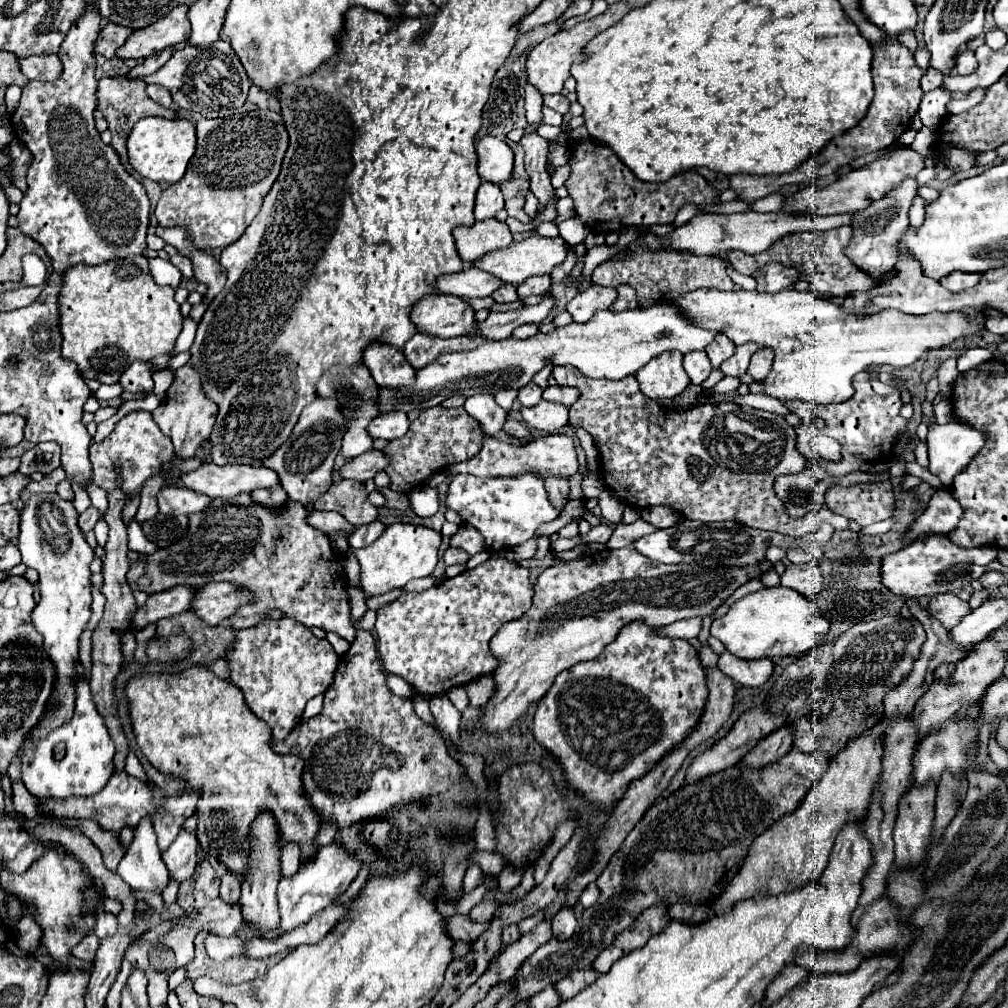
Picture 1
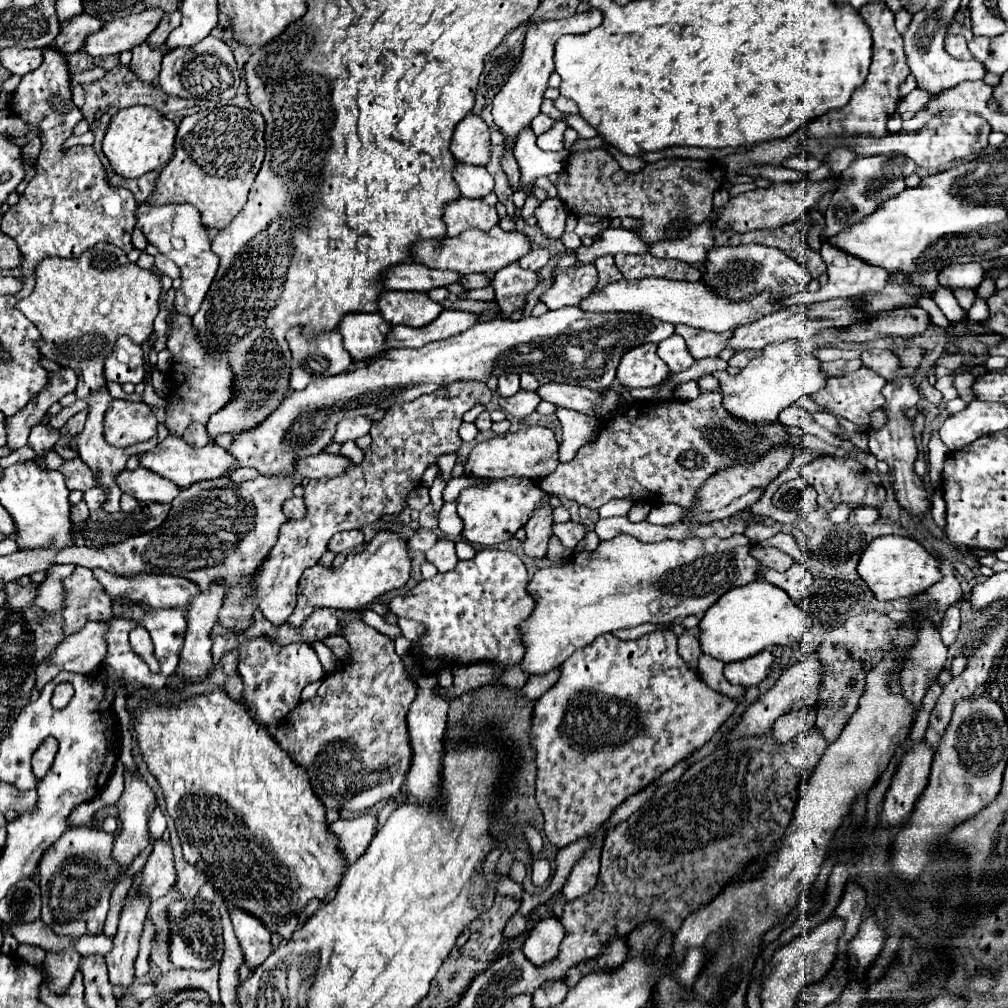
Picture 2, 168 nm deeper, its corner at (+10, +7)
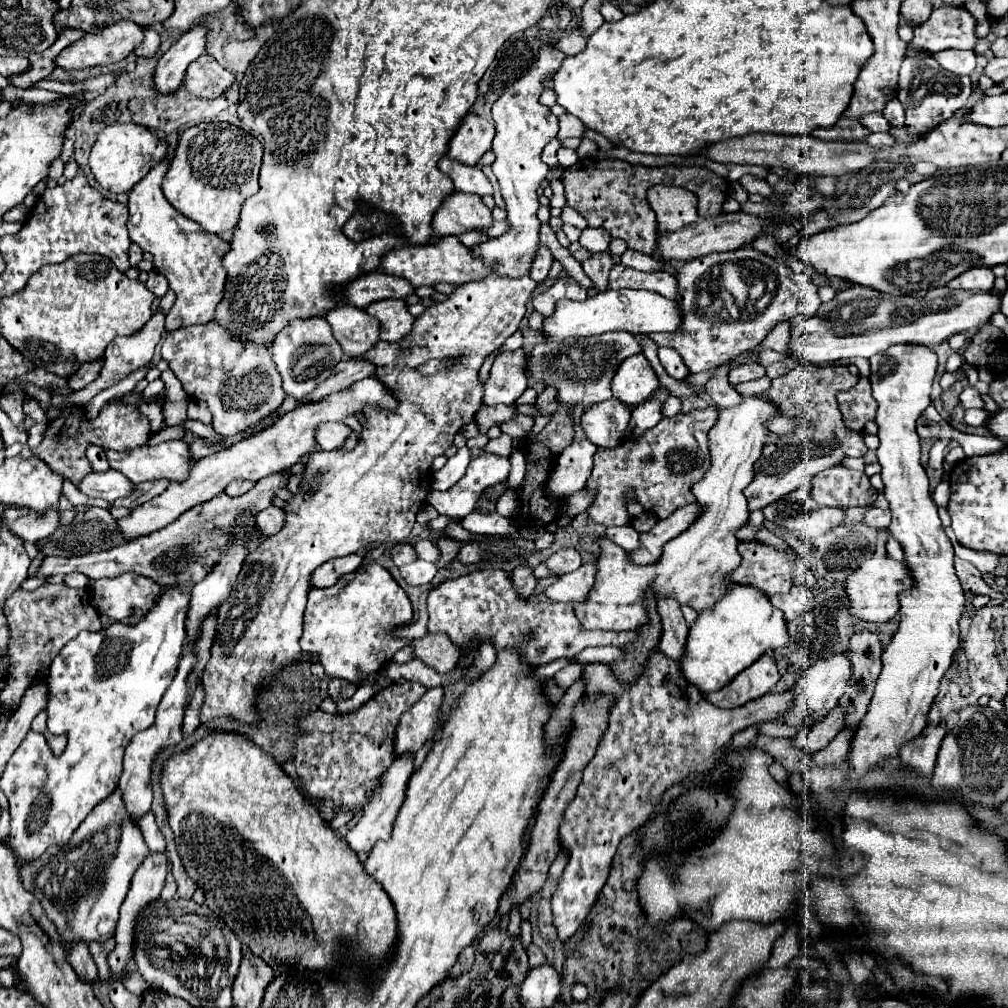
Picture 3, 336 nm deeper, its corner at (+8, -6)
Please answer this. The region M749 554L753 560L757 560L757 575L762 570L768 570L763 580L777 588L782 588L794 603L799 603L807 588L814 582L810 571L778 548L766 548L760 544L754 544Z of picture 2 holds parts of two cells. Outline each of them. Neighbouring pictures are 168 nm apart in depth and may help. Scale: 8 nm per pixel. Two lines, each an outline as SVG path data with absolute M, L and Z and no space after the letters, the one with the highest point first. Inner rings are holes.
M754 544L749 550L750 557L757 560L757 575L762 570L775 570L776 572L786 572L794 562L794 558L784 553L778 548L769 548Z
M794 561L786 572L768 570L764 574L763 580L766 580L766 582L777 588L782 588L782 591L786 592L794 603L799 603L803 594L806 593L807 588L811 587L814 582L814 577L802 564Z

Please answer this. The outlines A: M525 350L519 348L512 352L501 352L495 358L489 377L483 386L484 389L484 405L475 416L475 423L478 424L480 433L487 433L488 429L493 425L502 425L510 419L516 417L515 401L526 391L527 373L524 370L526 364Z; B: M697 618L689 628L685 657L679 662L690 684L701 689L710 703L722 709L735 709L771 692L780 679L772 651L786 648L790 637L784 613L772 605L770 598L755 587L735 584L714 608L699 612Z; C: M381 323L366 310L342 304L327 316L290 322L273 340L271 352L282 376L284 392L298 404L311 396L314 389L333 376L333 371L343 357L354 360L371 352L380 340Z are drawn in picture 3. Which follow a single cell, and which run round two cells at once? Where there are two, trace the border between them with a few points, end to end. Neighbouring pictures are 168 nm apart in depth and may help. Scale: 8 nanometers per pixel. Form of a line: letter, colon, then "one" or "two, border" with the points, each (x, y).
A: two, border (484, 404), (499, 403), (514, 404)
B: two, border (771, 653), (762, 654), (752, 664), (738, 672), (726, 684), (710, 691), (706, 695)
C: two, border (325, 316), (331, 333), (344, 356)

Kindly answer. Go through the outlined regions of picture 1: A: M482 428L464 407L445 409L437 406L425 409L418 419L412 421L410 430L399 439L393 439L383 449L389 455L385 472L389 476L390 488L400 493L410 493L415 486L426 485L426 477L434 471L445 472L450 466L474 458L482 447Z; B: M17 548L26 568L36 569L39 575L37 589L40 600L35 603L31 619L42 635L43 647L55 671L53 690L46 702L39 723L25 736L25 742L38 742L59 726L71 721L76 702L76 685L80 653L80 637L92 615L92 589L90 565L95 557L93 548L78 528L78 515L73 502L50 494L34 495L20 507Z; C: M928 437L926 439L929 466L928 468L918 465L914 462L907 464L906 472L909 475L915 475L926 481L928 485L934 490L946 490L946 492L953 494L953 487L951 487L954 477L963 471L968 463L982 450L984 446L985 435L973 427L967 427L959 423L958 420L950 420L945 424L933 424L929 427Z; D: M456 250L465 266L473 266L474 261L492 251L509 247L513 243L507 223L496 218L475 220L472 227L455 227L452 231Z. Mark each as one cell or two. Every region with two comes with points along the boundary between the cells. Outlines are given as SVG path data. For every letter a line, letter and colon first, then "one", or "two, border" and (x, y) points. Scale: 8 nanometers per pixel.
A: one
B: one
C: two, border (928, 468), (944, 484), (950, 486)
D: one

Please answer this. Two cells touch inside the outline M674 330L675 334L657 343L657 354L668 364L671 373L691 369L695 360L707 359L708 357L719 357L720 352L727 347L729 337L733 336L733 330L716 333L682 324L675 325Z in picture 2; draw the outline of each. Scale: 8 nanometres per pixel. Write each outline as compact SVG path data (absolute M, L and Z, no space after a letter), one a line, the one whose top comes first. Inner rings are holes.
M682 324L675 325L674 330L675 334L684 338L686 347L695 360L719 357L720 352L727 347L729 337L733 336L733 330L716 333Z
M672 334L668 339L657 343L657 354L668 364L671 373L689 370L695 362L686 347L684 338L678 334Z

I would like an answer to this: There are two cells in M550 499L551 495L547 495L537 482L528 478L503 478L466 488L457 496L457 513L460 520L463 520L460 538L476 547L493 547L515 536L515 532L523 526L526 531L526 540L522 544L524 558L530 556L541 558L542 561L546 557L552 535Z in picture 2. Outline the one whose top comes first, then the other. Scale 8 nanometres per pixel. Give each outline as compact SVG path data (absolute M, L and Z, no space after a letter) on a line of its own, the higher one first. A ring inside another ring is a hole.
M503 478L466 488L457 496L457 513L463 520L461 539L474 546L493 547L515 536L524 527L536 509L543 507L546 493L537 482L528 478Z
M546 494L543 507L536 509L528 523L524 525L526 540L524 540L522 546L526 559L530 556L530 558L541 558L542 561L546 557L553 524L553 518L551 518L552 507L549 505L550 499L551 495Z

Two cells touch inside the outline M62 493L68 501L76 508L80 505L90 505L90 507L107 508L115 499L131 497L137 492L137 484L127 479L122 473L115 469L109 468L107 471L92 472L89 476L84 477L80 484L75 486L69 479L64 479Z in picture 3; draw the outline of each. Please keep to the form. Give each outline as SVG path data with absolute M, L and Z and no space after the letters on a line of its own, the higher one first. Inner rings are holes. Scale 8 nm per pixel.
M112 468L103 473L90 473L80 481L77 488L88 497L105 499L108 505L115 499L131 497L134 492L137 492L137 484Z
M64 479L64 483L62 484L62 493L75 508L80 505L90 505L90 507L96 506L101 508L107 508L109 506L108 501L105 499L88 497L82 493L69 479Z

